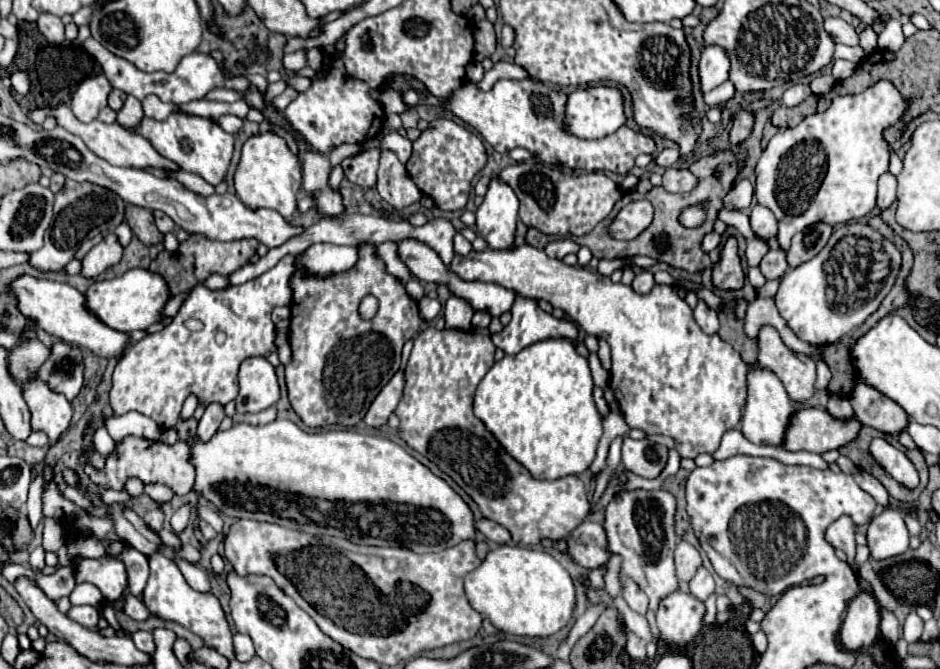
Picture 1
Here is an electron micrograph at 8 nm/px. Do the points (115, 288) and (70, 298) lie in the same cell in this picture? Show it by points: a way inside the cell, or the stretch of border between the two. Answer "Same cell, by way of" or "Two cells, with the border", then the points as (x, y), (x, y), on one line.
Two cells, with the border (85, 294), (85, 308), (94, 317), (97, 317), (97, 320), (102, 321), (104, 325), (114, 329), (114, 331), (127, 332)

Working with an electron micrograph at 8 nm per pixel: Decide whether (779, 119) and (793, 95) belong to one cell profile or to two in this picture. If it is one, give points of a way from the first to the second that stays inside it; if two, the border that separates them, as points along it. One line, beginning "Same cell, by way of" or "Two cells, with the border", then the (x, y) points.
Two cells, with the border (780, 104), (784, 104), (786, 107), (795, 107), (796, 105), (799, 105), (802, 101), (805, 101), (812, 94)

